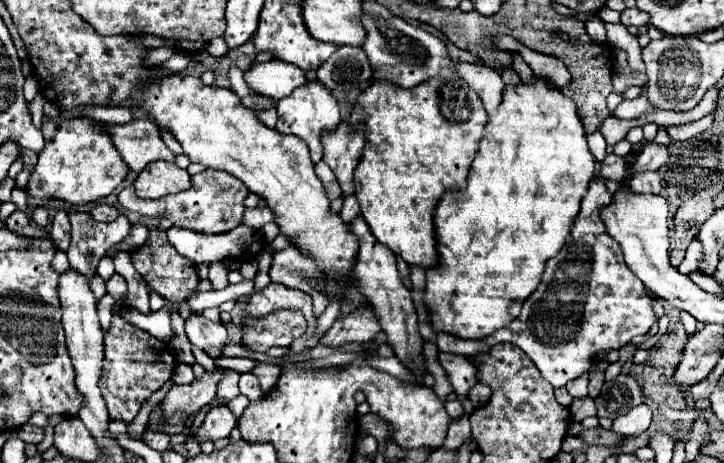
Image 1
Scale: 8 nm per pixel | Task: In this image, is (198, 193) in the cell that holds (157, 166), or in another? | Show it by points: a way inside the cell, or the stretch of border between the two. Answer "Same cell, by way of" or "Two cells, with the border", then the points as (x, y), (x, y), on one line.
Two cells, with the border (133, 185), (136, 195), (139, 195), (142, 199), (161, 199), (162, 197), (181, 193), (189, 189), (191, 187), (191, 176)

